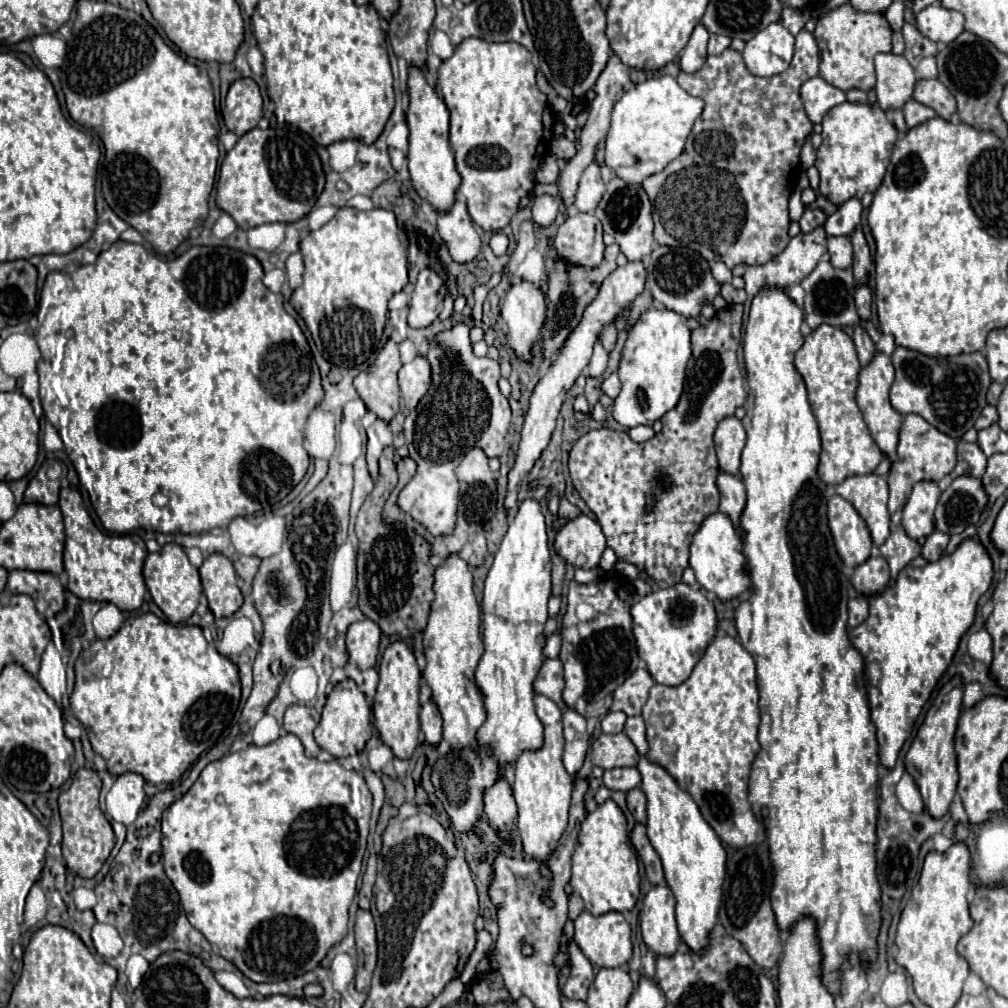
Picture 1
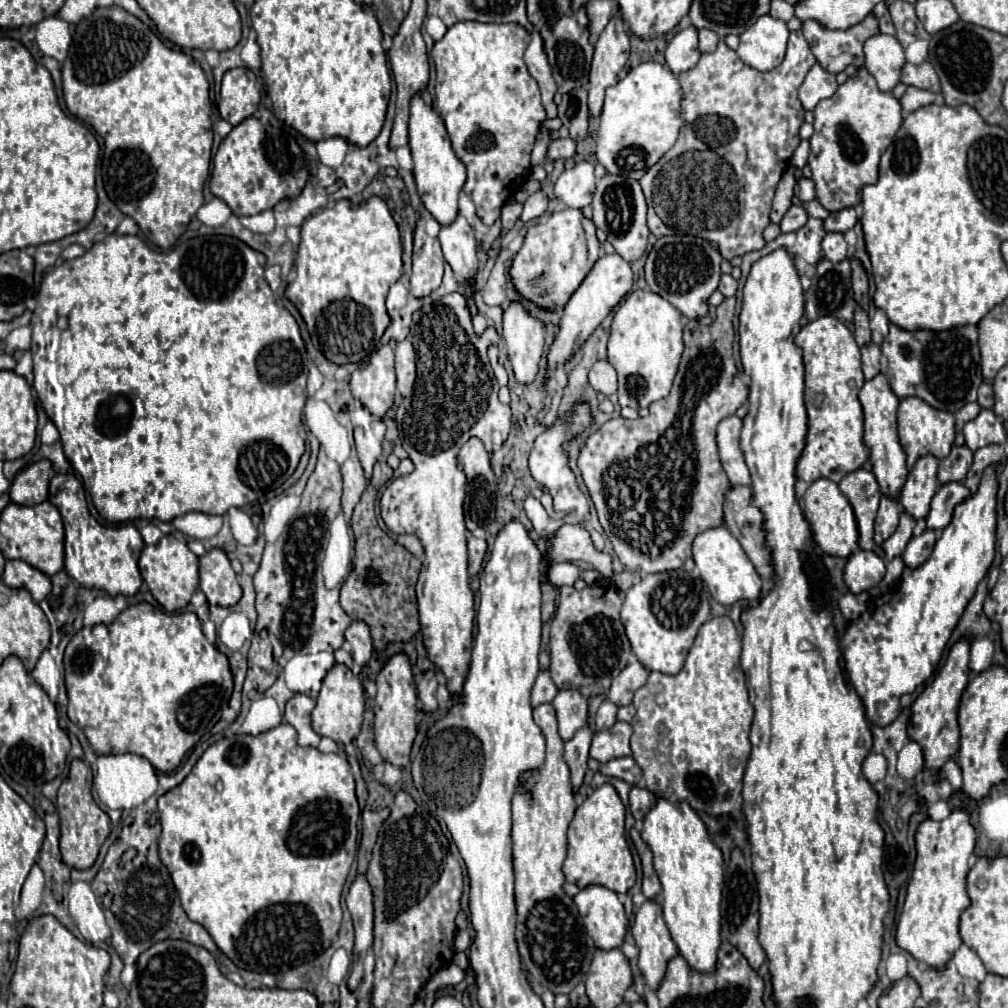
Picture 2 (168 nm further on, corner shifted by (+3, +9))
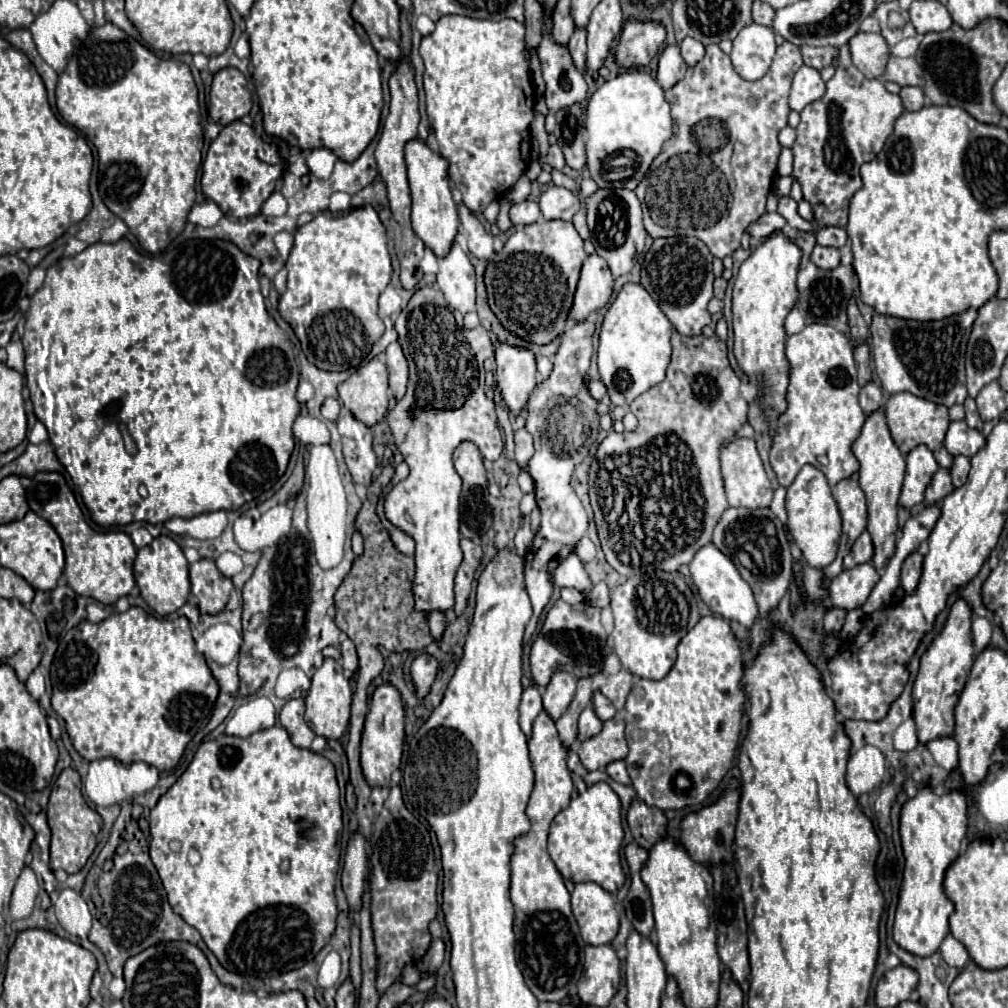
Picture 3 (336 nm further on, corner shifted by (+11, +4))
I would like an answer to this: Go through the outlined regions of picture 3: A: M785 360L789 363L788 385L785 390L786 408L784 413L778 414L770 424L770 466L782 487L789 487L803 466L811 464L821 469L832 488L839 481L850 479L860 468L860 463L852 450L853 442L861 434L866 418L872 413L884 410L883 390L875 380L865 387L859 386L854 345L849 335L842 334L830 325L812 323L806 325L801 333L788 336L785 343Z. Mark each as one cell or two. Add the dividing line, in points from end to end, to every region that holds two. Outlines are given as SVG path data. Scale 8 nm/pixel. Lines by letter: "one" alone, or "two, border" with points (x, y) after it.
A: two, border (861, 388), (858, 401), (862, 413), (866, 417)

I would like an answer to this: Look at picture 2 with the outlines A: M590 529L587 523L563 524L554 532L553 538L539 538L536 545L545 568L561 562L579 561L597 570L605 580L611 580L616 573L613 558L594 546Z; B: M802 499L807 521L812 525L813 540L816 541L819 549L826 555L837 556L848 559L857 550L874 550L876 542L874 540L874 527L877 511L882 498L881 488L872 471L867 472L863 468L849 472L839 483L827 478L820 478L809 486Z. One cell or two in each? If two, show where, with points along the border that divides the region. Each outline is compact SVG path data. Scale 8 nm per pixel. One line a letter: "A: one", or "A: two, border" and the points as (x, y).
A: one
B: two, border (838, 483), (840, 491), (852, 508), (856, 520), (858, 546), (860, 548)

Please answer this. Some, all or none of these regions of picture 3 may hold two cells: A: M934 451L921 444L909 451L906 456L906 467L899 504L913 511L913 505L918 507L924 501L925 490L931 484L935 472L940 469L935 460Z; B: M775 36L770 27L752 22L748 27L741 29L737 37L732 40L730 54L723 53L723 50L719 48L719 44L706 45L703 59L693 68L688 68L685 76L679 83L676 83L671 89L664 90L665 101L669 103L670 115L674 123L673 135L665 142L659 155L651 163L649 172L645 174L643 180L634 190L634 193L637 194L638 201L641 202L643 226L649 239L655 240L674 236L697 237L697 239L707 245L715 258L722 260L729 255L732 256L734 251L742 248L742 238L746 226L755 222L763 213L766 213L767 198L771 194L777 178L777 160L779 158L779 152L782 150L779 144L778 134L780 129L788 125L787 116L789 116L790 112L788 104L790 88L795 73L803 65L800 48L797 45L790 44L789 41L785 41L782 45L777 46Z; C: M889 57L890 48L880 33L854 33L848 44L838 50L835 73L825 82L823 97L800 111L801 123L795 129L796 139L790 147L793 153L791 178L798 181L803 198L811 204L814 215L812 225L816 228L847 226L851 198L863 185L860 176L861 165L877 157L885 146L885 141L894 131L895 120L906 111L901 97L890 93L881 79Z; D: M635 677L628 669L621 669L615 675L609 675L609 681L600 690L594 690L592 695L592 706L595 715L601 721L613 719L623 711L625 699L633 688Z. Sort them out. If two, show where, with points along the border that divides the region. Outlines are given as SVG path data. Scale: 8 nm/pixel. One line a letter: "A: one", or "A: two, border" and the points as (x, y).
A: one
B: two, border (777, 46), (766, 72), (756, 80), (741, 77), (732, 67), (730, 54)
C: two, border (848, 44), (847, 49), (851, 61), (867, 77), (878, 77), (880, 79)
D: two, border (600, 689), (610, 702), (617, 714)

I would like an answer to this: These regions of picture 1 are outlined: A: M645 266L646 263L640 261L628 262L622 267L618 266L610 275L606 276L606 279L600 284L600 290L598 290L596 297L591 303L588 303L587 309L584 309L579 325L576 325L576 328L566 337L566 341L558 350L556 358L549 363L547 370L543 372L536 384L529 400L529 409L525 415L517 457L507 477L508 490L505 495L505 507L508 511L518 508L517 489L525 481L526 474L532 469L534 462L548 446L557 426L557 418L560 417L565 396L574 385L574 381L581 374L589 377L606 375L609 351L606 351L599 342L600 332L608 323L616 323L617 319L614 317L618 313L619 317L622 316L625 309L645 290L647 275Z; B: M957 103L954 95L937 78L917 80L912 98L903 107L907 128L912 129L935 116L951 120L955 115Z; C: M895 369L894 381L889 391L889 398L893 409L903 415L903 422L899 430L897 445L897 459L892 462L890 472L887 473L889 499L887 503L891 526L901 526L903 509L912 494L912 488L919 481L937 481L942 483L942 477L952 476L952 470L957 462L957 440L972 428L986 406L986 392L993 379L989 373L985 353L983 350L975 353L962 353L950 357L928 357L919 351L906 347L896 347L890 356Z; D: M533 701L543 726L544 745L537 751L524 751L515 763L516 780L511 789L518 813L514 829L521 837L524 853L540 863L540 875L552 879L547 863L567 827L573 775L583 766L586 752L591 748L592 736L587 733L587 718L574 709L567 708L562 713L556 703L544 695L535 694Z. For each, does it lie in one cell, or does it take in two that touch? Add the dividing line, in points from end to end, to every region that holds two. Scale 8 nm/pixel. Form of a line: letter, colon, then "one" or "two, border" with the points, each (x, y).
A: two, border (598, 342), (592, 348), (591, 356), (582, 371), (583, 373)
B: two, border (912, 98), (930, 107), (937, 115)
C: two, border (903, 416), (909, 412), (916, 412), (941, 432), (945, 432), (956, 440)
D: two, border (563, 713), (561, 717), (564, 739), (562, 764), (572, 775)

